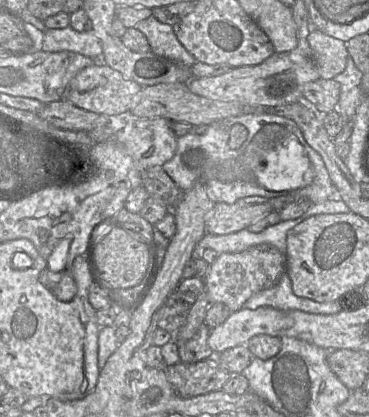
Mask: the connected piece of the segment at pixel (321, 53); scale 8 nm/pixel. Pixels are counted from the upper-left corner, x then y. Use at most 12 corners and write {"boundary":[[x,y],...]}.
{"boundary":[[310,19],[308,42],[320,78],[334,79],[349,56],[345,42]]}

